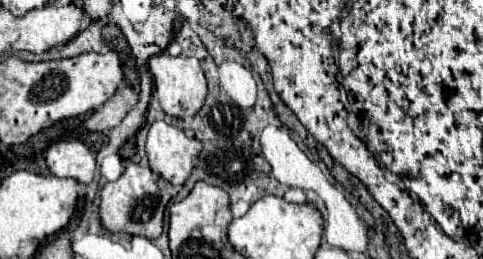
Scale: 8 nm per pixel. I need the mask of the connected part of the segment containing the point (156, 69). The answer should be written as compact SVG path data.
M161 52L157 56L151 56L147 66L155 84L157 100L161 108L165 110L165 114L175 116L175 118L193 118L201 110L207 96L207 82L205 82L205 74L197 58L169 56L167 52Z

